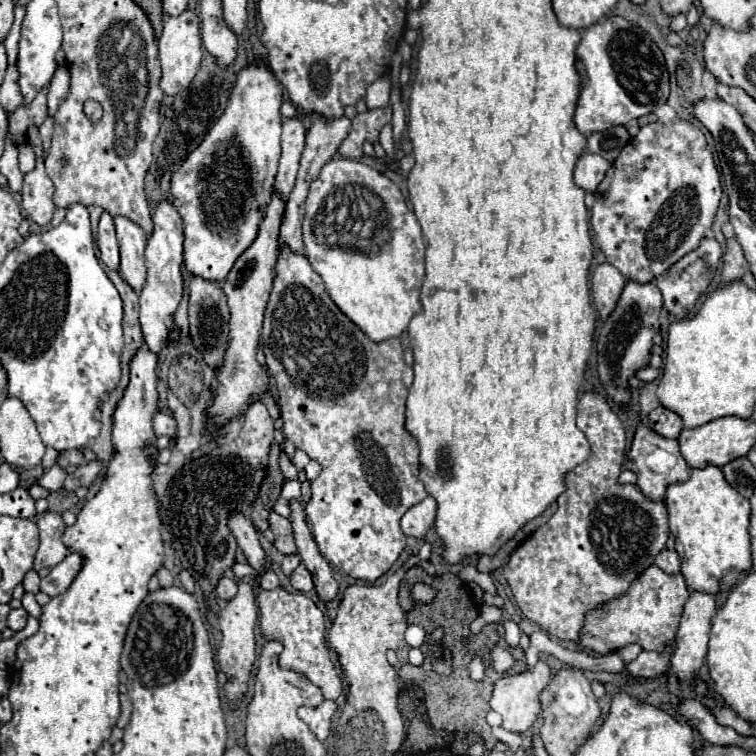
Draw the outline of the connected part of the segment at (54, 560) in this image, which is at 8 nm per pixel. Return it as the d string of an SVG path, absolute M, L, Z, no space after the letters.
M48 510L46 514L42 514L38 518L38 528L40 528L40 548L38 548L36 560L34 560L36 572L44 566L54 568L68 554L68 548L62 542L62 532L66 526L64 526L60 514Z

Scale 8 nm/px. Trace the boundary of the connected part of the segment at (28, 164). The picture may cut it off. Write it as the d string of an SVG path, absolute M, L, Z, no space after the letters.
M24 142L18 146L18 160L20 160L22 174L28 174L34 168L34 148L30 142Z

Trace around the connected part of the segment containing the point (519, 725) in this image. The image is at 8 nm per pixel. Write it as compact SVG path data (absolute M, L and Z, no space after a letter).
M538 660L538 664L532 670L524 670L520 674L510 674L496 682L490 706L492 706L492 710L496 710L502 716L502 720L504 720L502 728L506 728L508 732L516 732L516 734L526 734L532 730L532 726L540 714L540 692L548 686L550 678L552 678L552 674L550 674L548 664L544 660Z

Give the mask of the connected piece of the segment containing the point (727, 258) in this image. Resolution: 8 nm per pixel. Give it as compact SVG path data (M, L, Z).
M736 238L728 240L722 260L724 260L722 284L730 284L734 280L742 280L742 276L748 272L748 262L746 262L742 246L736 242Z

